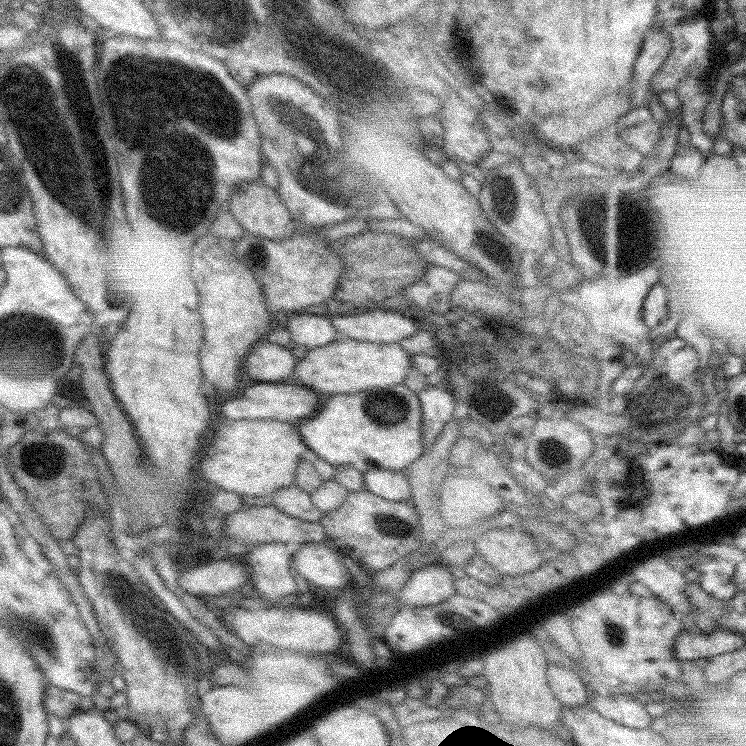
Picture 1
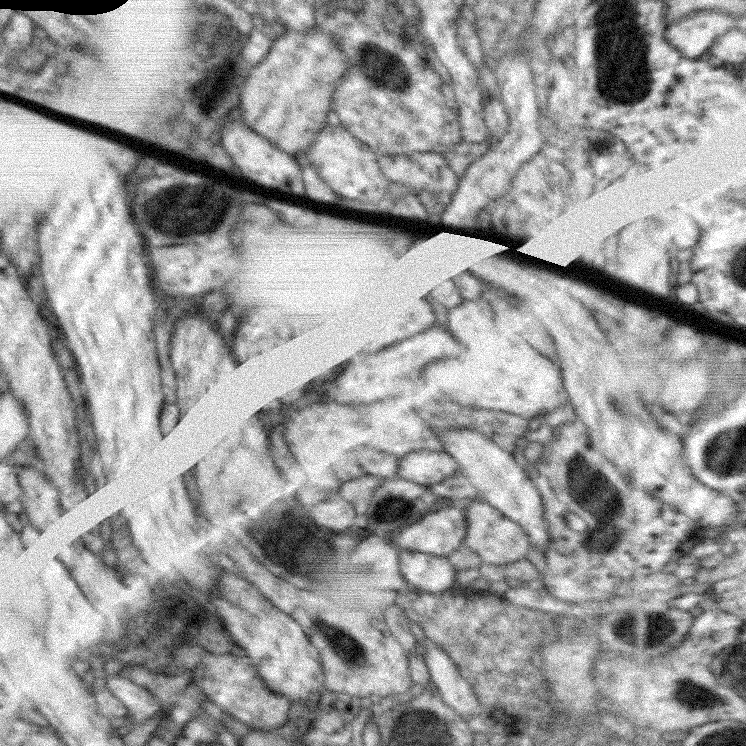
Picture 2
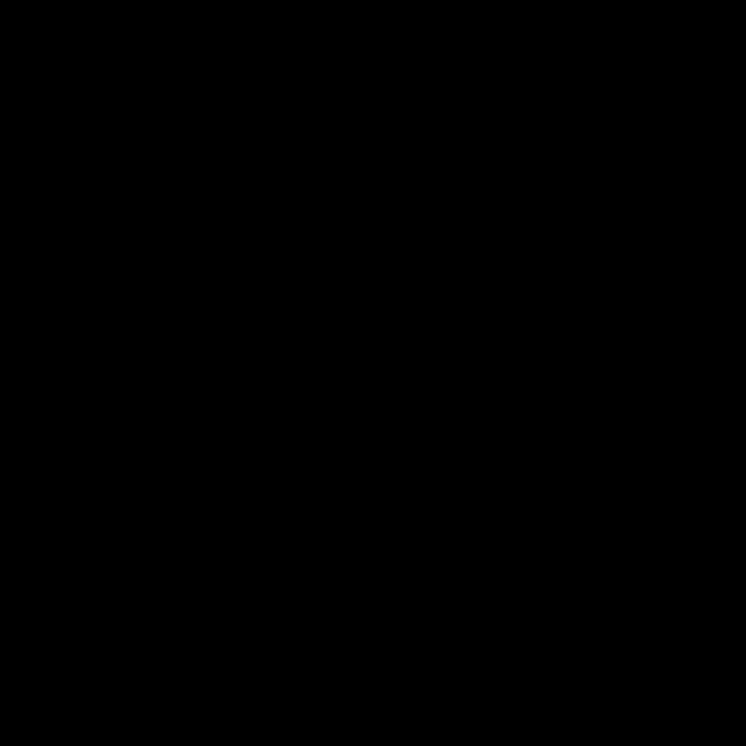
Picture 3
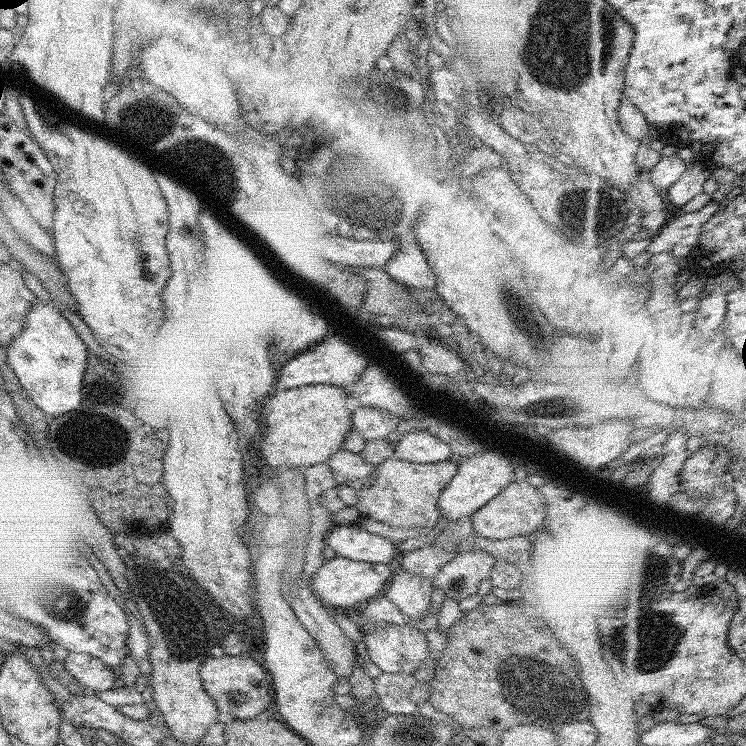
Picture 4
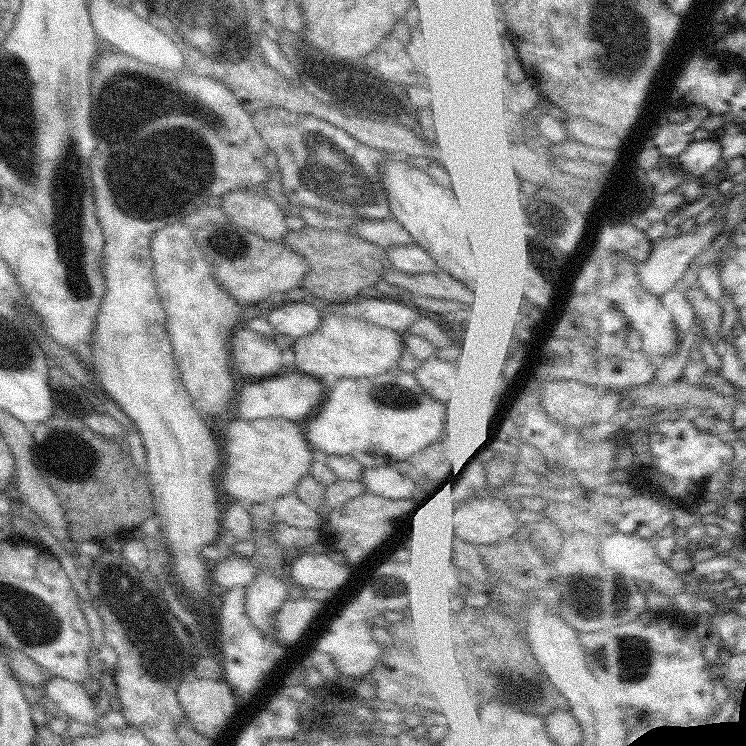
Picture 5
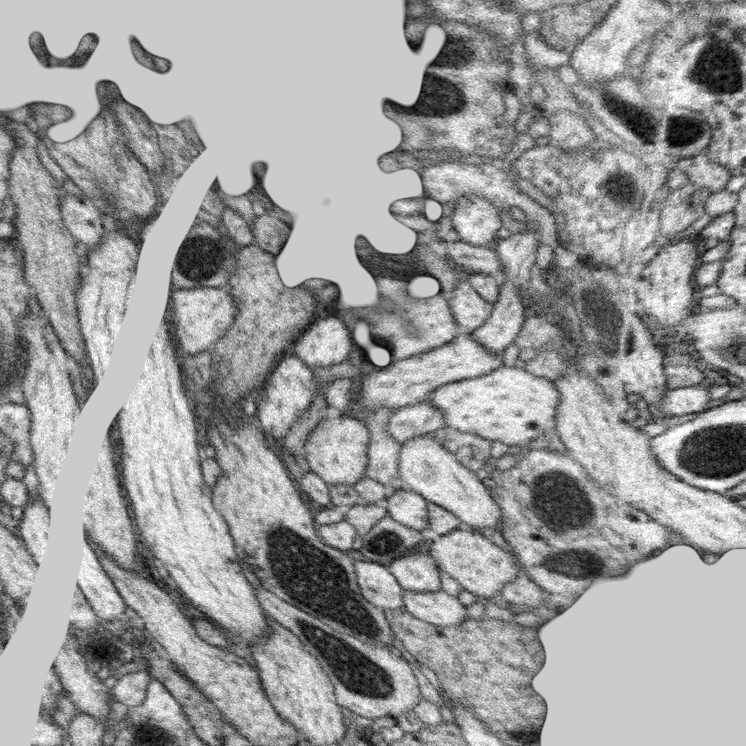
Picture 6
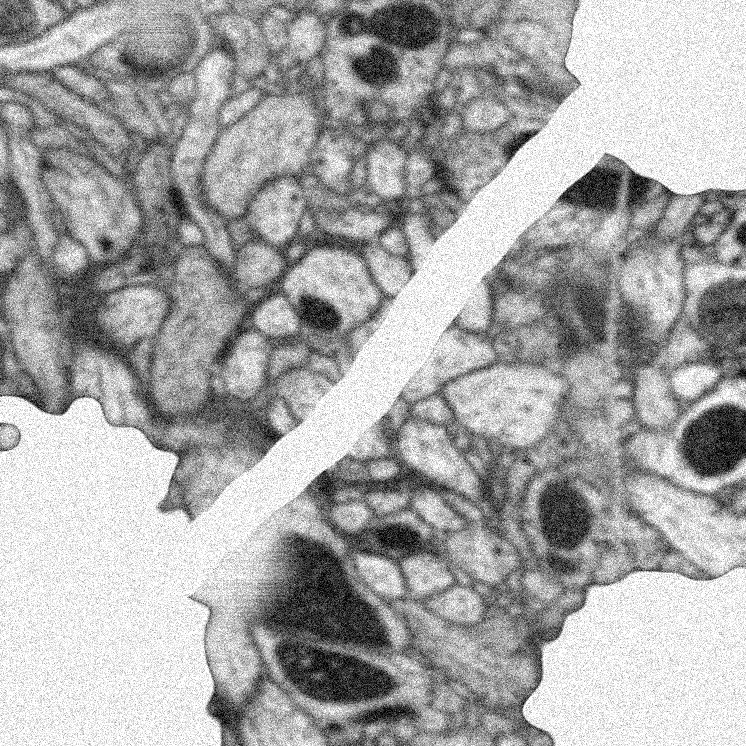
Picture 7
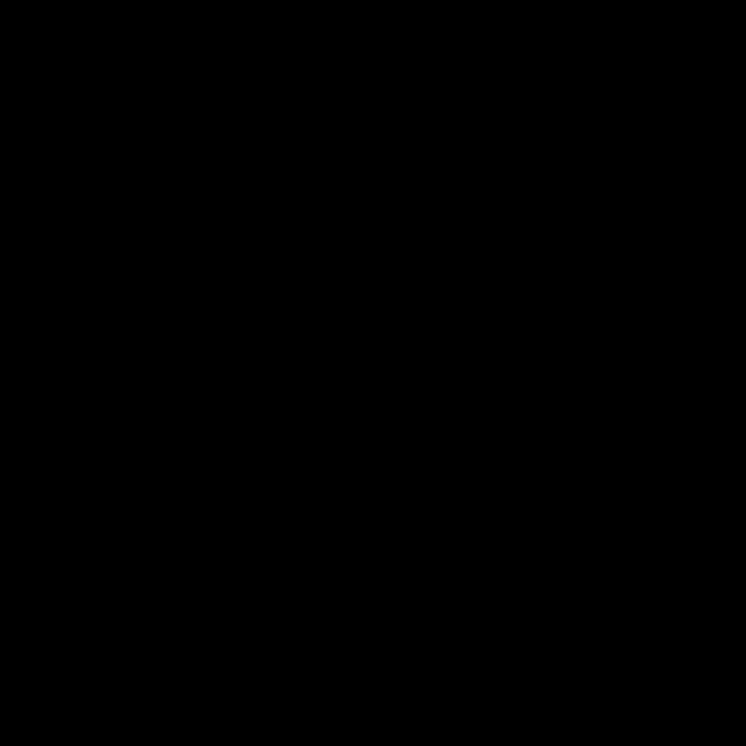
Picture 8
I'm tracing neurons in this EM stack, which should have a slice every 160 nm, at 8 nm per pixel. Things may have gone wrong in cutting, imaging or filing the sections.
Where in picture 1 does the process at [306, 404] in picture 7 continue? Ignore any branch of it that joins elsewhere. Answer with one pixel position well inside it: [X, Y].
[255, 455]

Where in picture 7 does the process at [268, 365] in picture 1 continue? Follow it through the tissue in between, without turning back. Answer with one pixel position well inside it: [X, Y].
[242, 371]

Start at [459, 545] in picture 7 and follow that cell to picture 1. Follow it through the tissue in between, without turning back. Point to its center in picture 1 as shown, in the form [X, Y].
[506, 552]

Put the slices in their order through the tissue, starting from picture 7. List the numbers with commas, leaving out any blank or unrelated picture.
7, 6, 2, 4, 5, 1

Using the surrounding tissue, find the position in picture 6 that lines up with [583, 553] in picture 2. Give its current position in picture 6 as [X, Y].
[572, 570]

